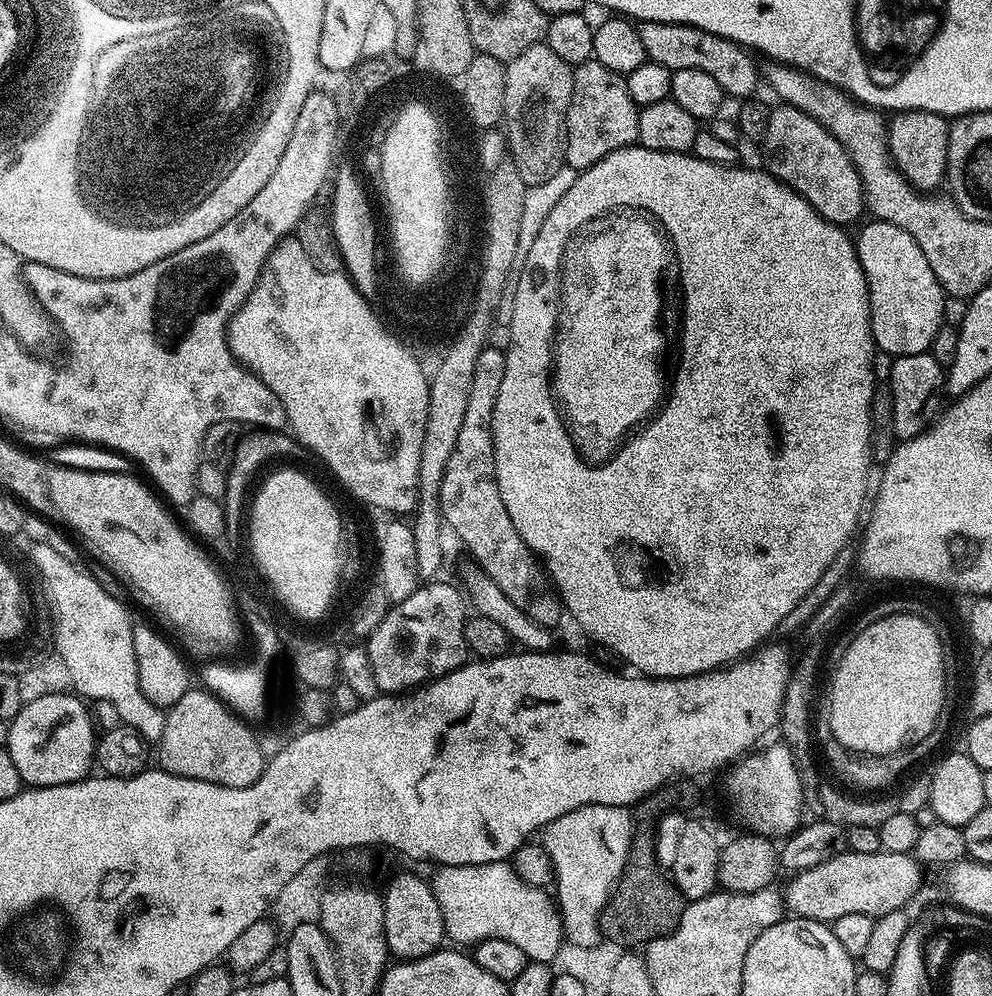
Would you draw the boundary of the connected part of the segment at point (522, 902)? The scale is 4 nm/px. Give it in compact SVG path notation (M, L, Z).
M501 862L498 864L471 864L470 866L454 866L453 868L440 866L437 867L435 871L436 877L431 877L430 883L432 885L432 889L434 890L434 894L438 898L438 906L442 910L444 931L449 941L457 940L457 942L460 943L457 945L468 946L464 944L469 944L470 946L479 943L481 940L485 940L486 938L506 938L506 942L514 942L514 946L518 946L522 949L522 954L526 954L529 961L546 965L551 965L553 963L555 954L558 952L560 945L565 943L564 926L560 922L560 914L557 905L554 903L553 897L549 895L545 889L535 888L526 882L522 882L522 878L518 878L518 874L514 874L512 865L508 862Z

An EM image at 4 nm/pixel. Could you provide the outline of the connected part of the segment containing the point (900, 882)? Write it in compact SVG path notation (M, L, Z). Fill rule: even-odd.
M878 851L874 854L858 854L857 852L839 852L830 862L822 862L805 872L795 873L788 884L788 889L783 889L785 909L793 917L801 920L819 920L831 922L843 918L845 914L866 914L873 918L882 914L890 914L890 910L898 910L907 905L907 900L920 888L921 865L909 854L890 854Z

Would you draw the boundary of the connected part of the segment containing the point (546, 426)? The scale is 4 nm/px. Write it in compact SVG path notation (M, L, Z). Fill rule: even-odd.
M629 146L629 147L627 147L627 148L619 148L619 149L618 149L618 150L614 150L614 151L613 151L613 152L612 152L612 153L610 153L610 154L609 154L609 156L607 156L607 157L606 157L606 158L602 158L602 159L601 159L601 160L600 160L600 161L598 161L598 163L597 163L597 164L595 164L595 165L594 165L594 166L590 166L590 167L589 167L589 168L588 168L588 169L586 169L586 170L585 170L585 172L581 172L581 173L579 173L579 175L577 175L577 178L576 178L576 181L575 181L575 182L574 182L574 186L570 186L570 190L566 190L566 194L562 194L562 198L561 198L561 199L560 199L560 200L559 200L559 202L558 202L558 203L557 203L557 204L556 204L556 205L555 205L555 206L554 206L554 210L550 210L550 214L546 214L546 222L542 222L542 227L540 227L540 228L539 228L539 229L538 229L538 234L537 234L537 235L536 235L536 237L535 237L535 238L534 238L534 242L530 242L530 250L526 250L526 251L525 251L525 252L524 252L524 255L523 255L523 261L522 261L522 263L521 263L521 265L520 265L520 275L519 275L519 276L517 276L517 278L516 278L516 281L515 281L515 288L514 288L514 290L513 290L513 296L512 296L512 298L511 298L511 299L510 299L510 308L511 308L511 305L512 305L512 317L510 317L510 318L508 318L508 317L507 317L507 320L506 320L506 323L507 323L507 325L508 325L508 328L509 328L509 332L510 332L510 340L509 340L509 344L508 344L508 347L507 347L507 349L506 349L506 375L505 375L505 376L503 376L503 378L502 378L502 387L501 387L501 388L500 388L500 389L498 389L498 398L497 398L497 399L496 399L496 401L495 401L495 402L494 402L494 410L493 410L493 411L492 411L492 437L493 437L493 438L494 438L494 450L495 450L495 451L496 451L496 481L497 481L497 482L498 482L498 494L502 494L502 503L504 503L504 504L505 504L505 505L506 505L506 514L510 514L510 522L514 522L514 530L518 530L518 534L522 534L522 542L526 542L526 546L530 546L530 550L531 550L531 551L532 551L532 552L535 552L535 553L536 553L536 555L537 555L537 557L539 557L539 559L540 559L540 560L541 560L541 561L544 561L544 562L547 562L547 564L546 564L546 571L547 571L547 573L548 573L548 575L549 575L549 577L550 577L550 579L551 579L551 581L552 581L552 583L553 583L553 585L554 585L554 587L555 587L555 589L556 589L556 591L557 591L557 592L559 592L559 593L560 593L560 599L561 599L561 601L562 601L562 604L563 604L563 607L564 607L564 608L565 608L565 609L566 609L566 612L567 612L567 615L568 615L568 612L569 612L569 614L570 614L570 615L572 615L572 616L573 616L573 618L574 618L574 619L576 619L576 620L577 620L577 622L578 622L578 623L580 623L580 628L581 628L581 630L582 630L582 631L584 631L584 632L585 632L585 634L586 634L586 635L588 635L588 636L593 636L593 638L594 638L594 639L596 639L596 640L597 640L597 642L598 642L598 643L600 643L600 644L601 644L601 646L602 646L602 647L604 647L604 648L609 648L609 650L610 650L610 651L612 651L612 652L613 652L613 654L614 654L614 655L616 655L616 656L621 656L621 658L622 658L622 659L624 659L624 660L625 660L625 662L626 662L626 663L628 663L628 664L629 664L629 666L630 666L630 667L632 667L632 668L636 668L636 669L632 669L632 670L635 670L635 671L636 671L636 672L637 672L637 673L640 673L640 674L643 674L643 675L645 675L645 676L647 676L647 677L649 677L649 678L671 678L671 677L673 677L673 676L698 676L698 675L700 675L700 673L702 673L702 672L715 672L715 671L716 671L716 669L718 669L718 668L723 668L723 667L725 667L725 666L727 666L727 665L729 665L729 664L731 664L731 663L733 663L733 662L736 662L736 661L739 661L739 660L740 660L740 659L741 659L741 658L744 658L744 657L747 657L747 656L748 656L748 655L749 655L749 653L751 653L751 652L752 652L752 651L753 651L753 650L756 650L756 649L759 649L759 648L760 648L760 647L761 647L761 645L759 645L759 644L760 644L760 643L762 643L762 642L763 642L763 640L764 640L764 639L766 639L766 638L767 638L767 636L768 636L768 635L769 635L769 637L771 637L771 636L772 636L772 635L773 635L773 633L775 633L775 630L776 630L776 627L777 627L777 626L778 626L778 624L779 624L779 622L781 622L781 621L782 621L782 618L785 618L785 617L786 617L786 614L788 614L788 613L789 613L789 612L790 612L790 610L793 610L793 608L794 608L794 606L796 606L796 605L797 605L797 604L798 604L798 602L799 602L799 601L801 601L801 599L802 599L802 598L804 598L804 597L806 597L806 592L807 592L807 591L808 591L808 590L811 590L811 589L813 589L813 587L814 587L814 584L815 584L815 583L816 583L816 581L818 581L818 578L820 578L820 577L821 577L821 575L822 575L822 572L823 572L823 571L824 571L824 570L826 570L826 566L828 566L828 565L830 565L830 562L832 562L832 561L834 561L834 556L835 556L835 555L836 555L836 554L838 554L838 552L839 552L839 551L840 551L840 550L842 550L842 549L843 549L843 548L847 548L847 547L849 547L849 544L850 544L850 541L851 541L851 540L848 540L848 539L850 539L850 538L851 538L851 536L852 536L852 535L854 535L854 534L855 534L855 532L856 532L856 523L858 523L858 522L859 522L859 520L860 520L860 511L862 511L862 510L863 510L863 508L864 508L864 495L866 495L866 494L867 494L867 492L868 492L868 464L869 464L869 465L870 465L870 461L871 461L871 460L872 460L872 451L871 451L871 450L870 450L870 430L871 430L871 429L872 429L872 427L871 427L871 426L870 426L870 402L871 402L871 401L872 401L872 389L873 389L873 387L874 387L874 379L873 379L873 376L872 376L872 370L871 370L871 360L872 360L872 353L873 353L873 351L874 351L874 345L873 345L873 342L872 342L872 319L871 319L871 318L870 318L870 298L869 298L869 297L868 297L868 283L867 283L867 282L866 282L866 278L865 278L865 277L864 277L864 271L863 271L863 270L862 270L862 266L861 266L861 265L860 265L860 259L859 259L859 258L857 258L857 257L856 257L856 245L855 245L855 243L854 243L854 240L853 240L853 237L852 237L852 236L851 236L851 235L850 235L850 236L849 236L849 237L848 237L848 236L847 236L847 234L846 234L846 233L844 233L844 232L847 232L847 231L845 231L845 229L844 229L844 228L843 228L843 227L841 227L841 225L839 225L839 224L832 224L832 223L830 223L830 221L828 221L828 220L827 220L827 219L826 219L826 218L822 218L822 217L821 217L821 216L820 216L820 215L819 215L819 214L818 214L818 213L817 213L817 212L816 212L816 211L815 211L815 210L814 210L814 206L810 206L810 202L806 202L806 198L802 198L802 197L801 197L801 196L800 196L800 195L799 195L799 194L797 194L797 192L795 192L795 190L794 190L794 189L793 189L793 188L787 188L787 186L785 186L785 185L784 185L784 184L783 184L783 182L781 182L781 181L780 181L780 180L776 180L776 179L774 179L774 177L772 177L772 176L771 176L771 175L770 175L770 174L769 174L769 173L768 173L768 172L767 172L767 171L766 171L766 170L761 170L761 169L760 169L760 172L759 172L759 170L758 170L758 169L756 169L756 168L740 168L740 167L741 167L741 166L729 166L729 165L726 165L726 164L711 164L711 163L710 163L710 162L708 162L708 161L702 161L702 160L699 160L699 158L698 158L698 157L696 157L696 156L694 156L694 155L693 155L693 154L689 154L689 153L687 153L687 152L659 152L659 151L658 151L658 150L650 150L650 149L649 149L649 148L641 148L641 147L639 147L639 146ZM544 368L546 368L546 380L550 380L550 384L552 384L552 394L554 394L554 412L552 412L552 404L548 404L548 388L544 388ZM560 424L564 424L564 426L562 426L562 428L596 428L596 434L598 434L598 432L600 432L600 428L622 428L622 430L626 430L626 432L628 432L628 434L630 434L630 438L632 438L632 440L635 440L635 444L632 444L632 445L631 445L631 447L628 447L628 449L627 449L627 451L624 451L624 452L623 452L623 455L620 455L620 458L619 458L619 459L618 459L618 460L615 460L615 463L613 463L613 464L612 464L612 465L611 465L611 467L608 467L608 468L604 468L604 471L587 471L587 470L586 470L586 469L584 469L584 468L583 468L583 467L581 467L581 466L580 466L580 464L578 464L578 463L577 463L577 461L576 461L576 459L574 459L574 457L573 457L573 454L572 454L572 451L570 451L570 449L569 449L569 447L568 447L568 446L566 446L566 445L565 445L565 444L564 444L564 442L563 442L563 438L562 438L562 434L561 434L561 432L560 432ZM764 460L776 460L776 468L771 468L771 466L770 466L770 465L768 465L768 464L767 464L767 462L766 462L766 461L764 461ZM804 460L813 460L813 462L814 462L814 463L816 463L816 468L804 468Z

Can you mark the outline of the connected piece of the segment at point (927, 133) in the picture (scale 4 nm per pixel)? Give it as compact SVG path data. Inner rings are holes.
M910 110L895 113L887 121L888 153L904 179L921 193L928 194L945 183L949 121L945 117L926 110Z

